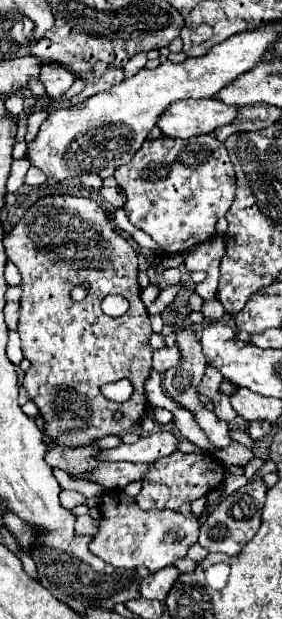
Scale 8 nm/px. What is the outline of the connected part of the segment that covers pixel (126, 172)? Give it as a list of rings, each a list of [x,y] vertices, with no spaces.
[[[214,134],[190,140],[170,136],[146,140],[134,158],[114,172],[114,178],[126,194],[128,220],[150,234],[168,254],[182,254],[206,242],[214,234],[216,220],[230,210],[236,192],[232,162]]]

